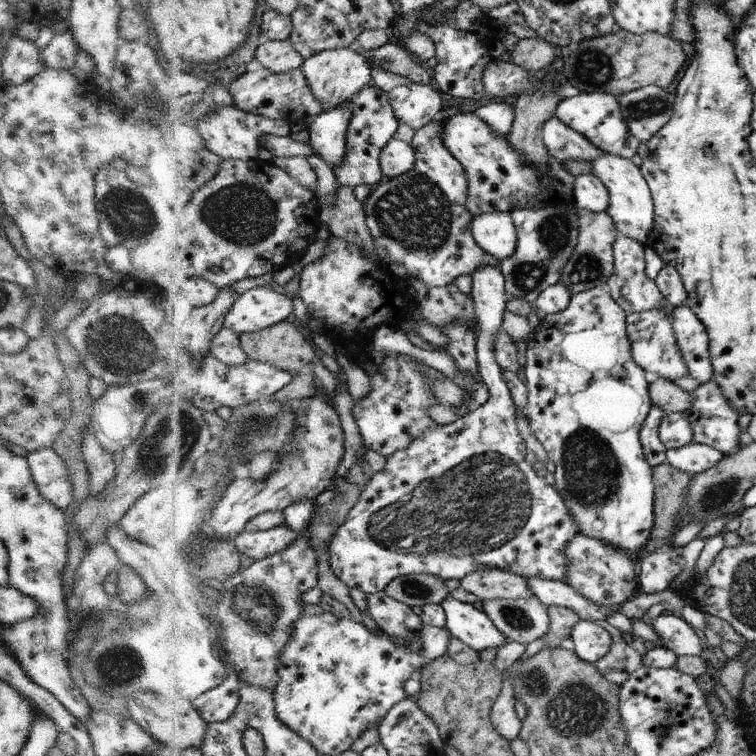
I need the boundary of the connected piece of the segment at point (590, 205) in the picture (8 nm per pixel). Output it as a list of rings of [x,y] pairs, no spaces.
[[[594,174],[578,176],[573,190],[574,206],[592,213],[603,213],[609,209],[609,190]]]

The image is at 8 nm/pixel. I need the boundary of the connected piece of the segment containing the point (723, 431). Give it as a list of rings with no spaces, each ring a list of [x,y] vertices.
[[[712,380],[693,392],[693,406],[684,413],[692,426],[693,442],[710,446],[726,456],[735,452],[740,441],[743,440],[743,429],[738,424],[739,415],[731,403],[722,395],[722,390]]]

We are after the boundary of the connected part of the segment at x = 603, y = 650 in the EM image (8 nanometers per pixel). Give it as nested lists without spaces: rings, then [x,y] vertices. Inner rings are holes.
[[[579,620],[579,622],[572,628],[569,644],[574,644],[574,652],[581,659],[588,663],[596,663],[601,660],[612,649],[613,640],[609,632],[604,627],[599,626],[594,621]]]

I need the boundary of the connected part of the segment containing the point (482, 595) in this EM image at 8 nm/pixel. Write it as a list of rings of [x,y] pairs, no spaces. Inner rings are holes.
[[[487,569],[471,573],[460,581],[462,589],[472,593],[482,602],[497,599],[532,599],[528,580],[512,571],[503,569]]]

